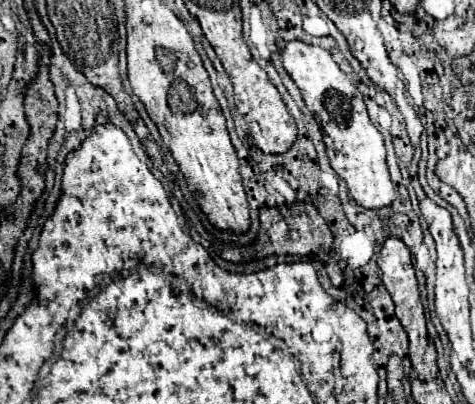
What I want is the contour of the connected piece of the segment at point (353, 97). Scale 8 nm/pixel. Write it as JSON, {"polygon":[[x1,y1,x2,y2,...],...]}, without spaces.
{"polygon":[[291,40,281,56,283,68,301,90,305,106,311,110,321,126,331,168,339,174,339,178,345,180,349,194,357,200,357,204,365,208,389,206,395,198,395,190,385,164,383,136,371,124,367,116,367,106,357,86,339,70,331,54,321,46]]}

